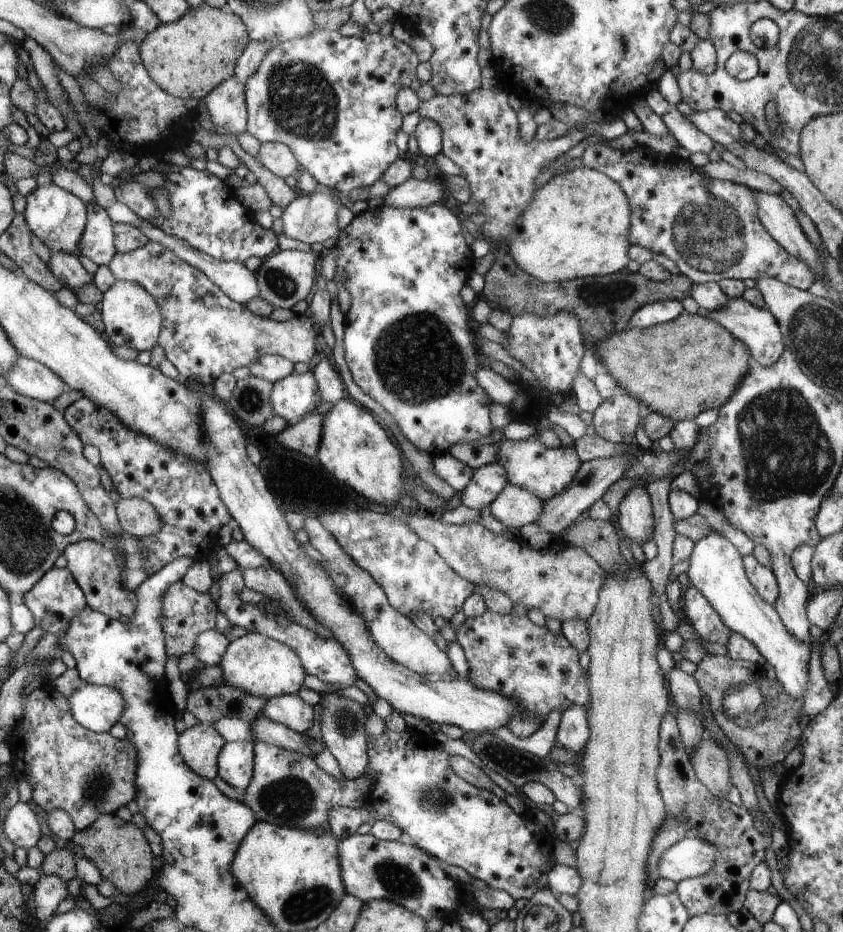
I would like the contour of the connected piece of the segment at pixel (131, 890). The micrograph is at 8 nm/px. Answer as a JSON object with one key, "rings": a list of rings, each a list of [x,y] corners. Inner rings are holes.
{"rings":[[[108,814],[103,815],[87,830],[78,831],[73,842],[82,848],[84,857],[101,870],[102,879],[112,882],[121,894],[135,896],[146,889],[148,882],[151,882],[150,878],[154,876],[152,852],[142,832],[131,822],[125,822],[115,814]]]}

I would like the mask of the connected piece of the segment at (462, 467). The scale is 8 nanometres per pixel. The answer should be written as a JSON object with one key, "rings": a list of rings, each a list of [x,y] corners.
{"rings":[[[448,453],[438,454],[433,458],[434,473],[450,484],[457,492],[465,491],[473,482],[474,468],[456,460]]]}

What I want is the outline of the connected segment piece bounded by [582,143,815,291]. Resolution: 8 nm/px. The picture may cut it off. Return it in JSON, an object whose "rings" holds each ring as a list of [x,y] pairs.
{"rings":[[[590,144],[582,156],[586,168],[604,173],[622,186],[629,196],[633,208],[633,224],[630,227],[630,241],[634,245],[650,250],[654,254],[663,254],[679,268],[680,275],[686,276],[695,284],[698,282],[716,282],[722,280],[756,280],[760,276],[772,276],[780,282],[798,290],[808,291],[815,282],[812,268],[786,252],[758,220],[756,214],[756,196],[750,188],[728,180],[708,180],[702,184],[706,174],[696,170],[691,162],[678,155],[660,154],[645,145],[636,145],[631,150],[615,150],[608,145]]]}

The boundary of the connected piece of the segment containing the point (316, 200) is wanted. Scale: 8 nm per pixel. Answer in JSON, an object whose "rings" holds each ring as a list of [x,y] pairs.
{"rings":[[[334,192],[299,193],[282,214],[284,236],[309,245],[338,237],[338,208],[342,205]]]}

